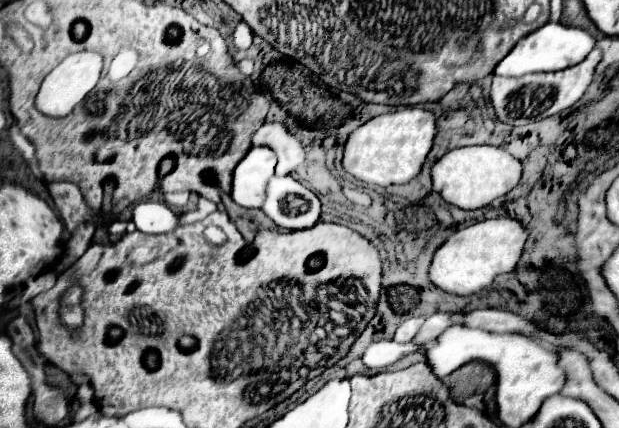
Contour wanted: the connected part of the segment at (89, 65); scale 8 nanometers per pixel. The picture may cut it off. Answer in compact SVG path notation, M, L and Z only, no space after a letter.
M80 51L80 53L68 55L42 81L40 93L36 97L36 107L44 115L52 115L52 117L64 117L64 115L72 113L72 109L96 87L96 83L100 79L100 71L102 71L102 57L98 53L94 53L94 51Z

